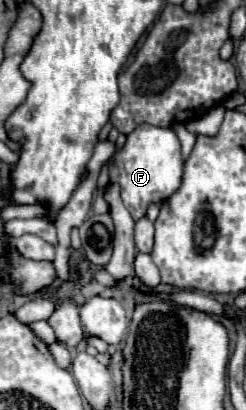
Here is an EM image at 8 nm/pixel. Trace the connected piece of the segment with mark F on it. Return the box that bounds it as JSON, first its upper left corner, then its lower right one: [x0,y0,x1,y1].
[110,124,184,220]

